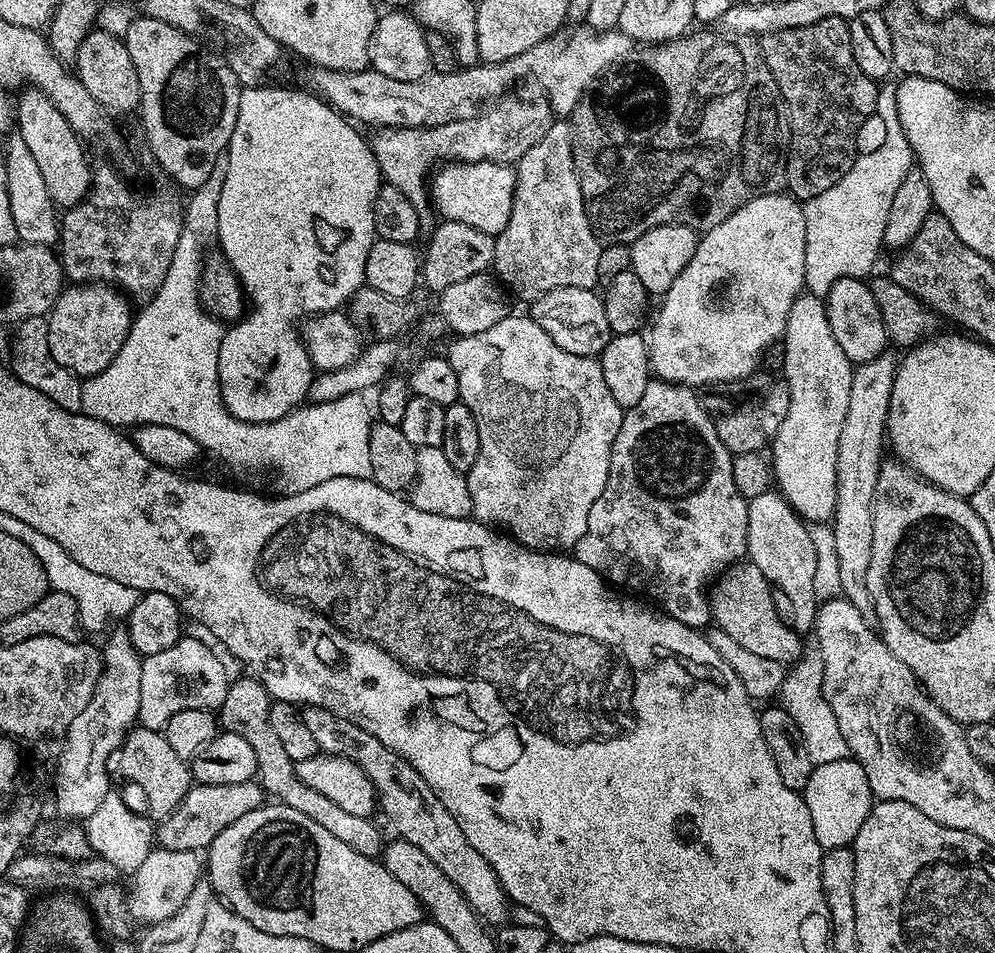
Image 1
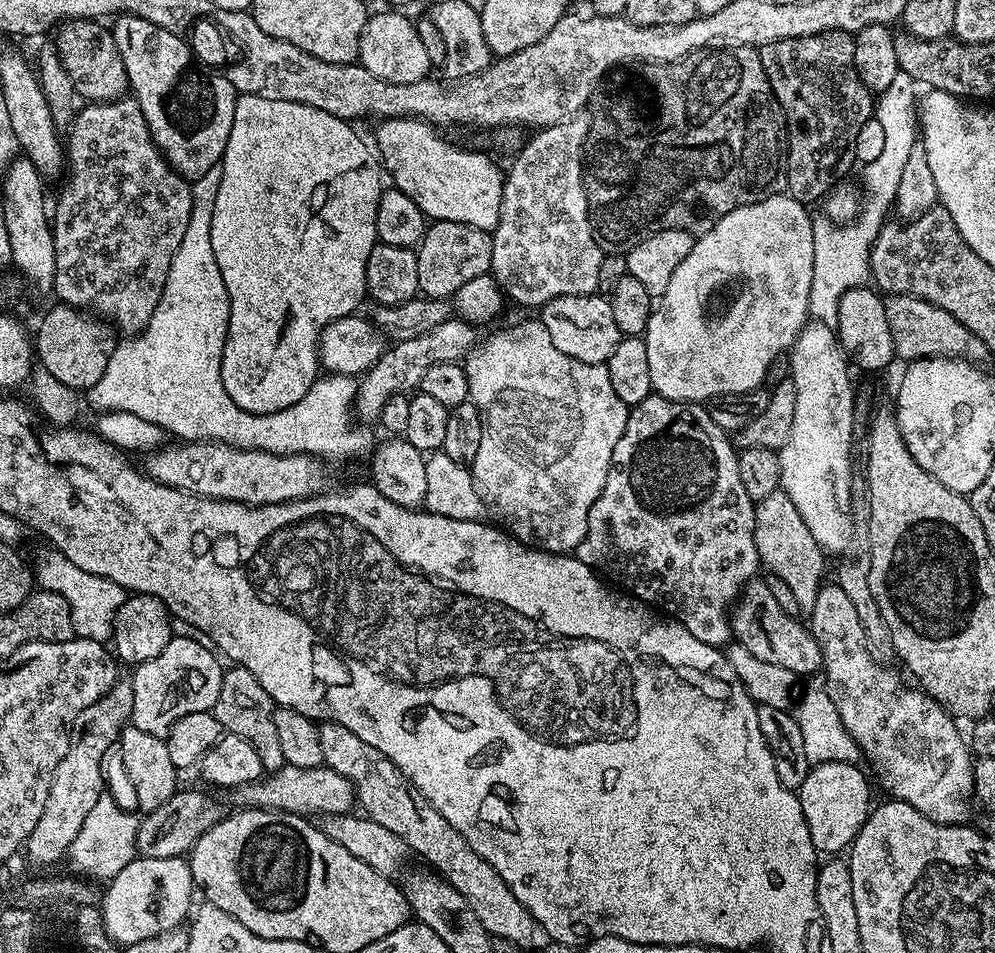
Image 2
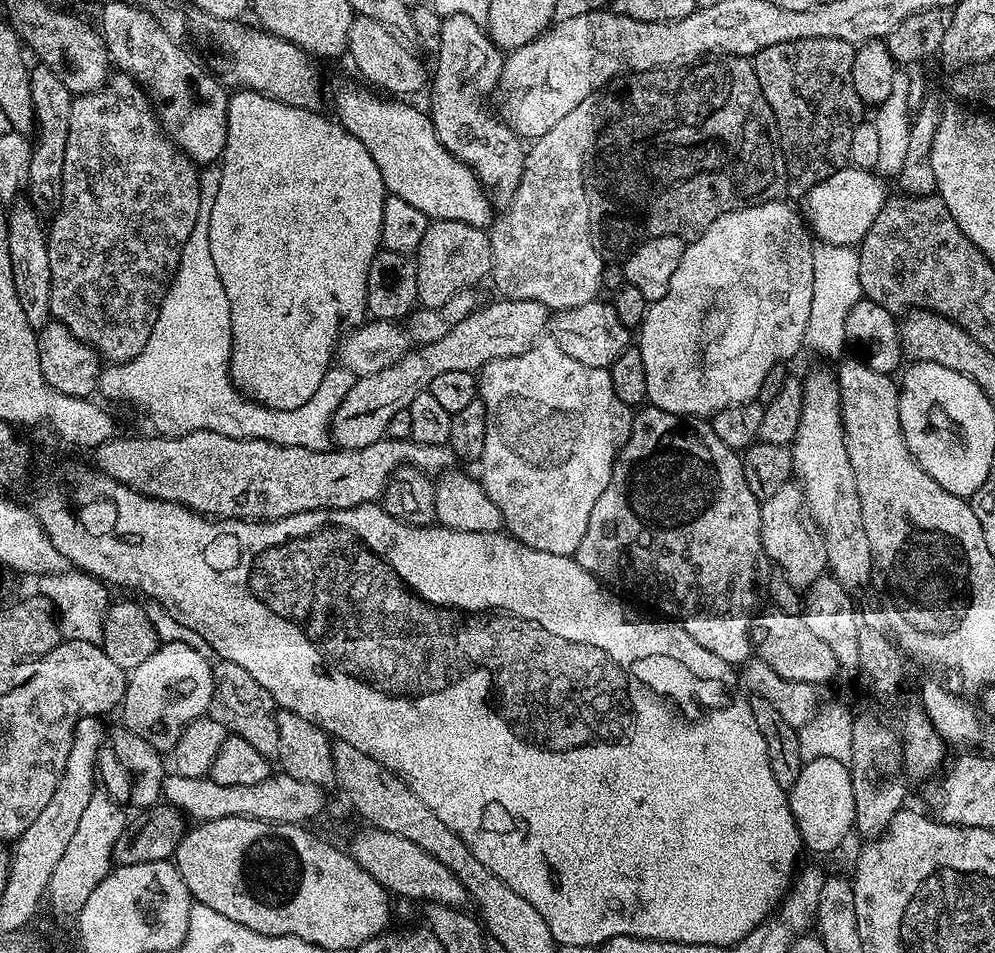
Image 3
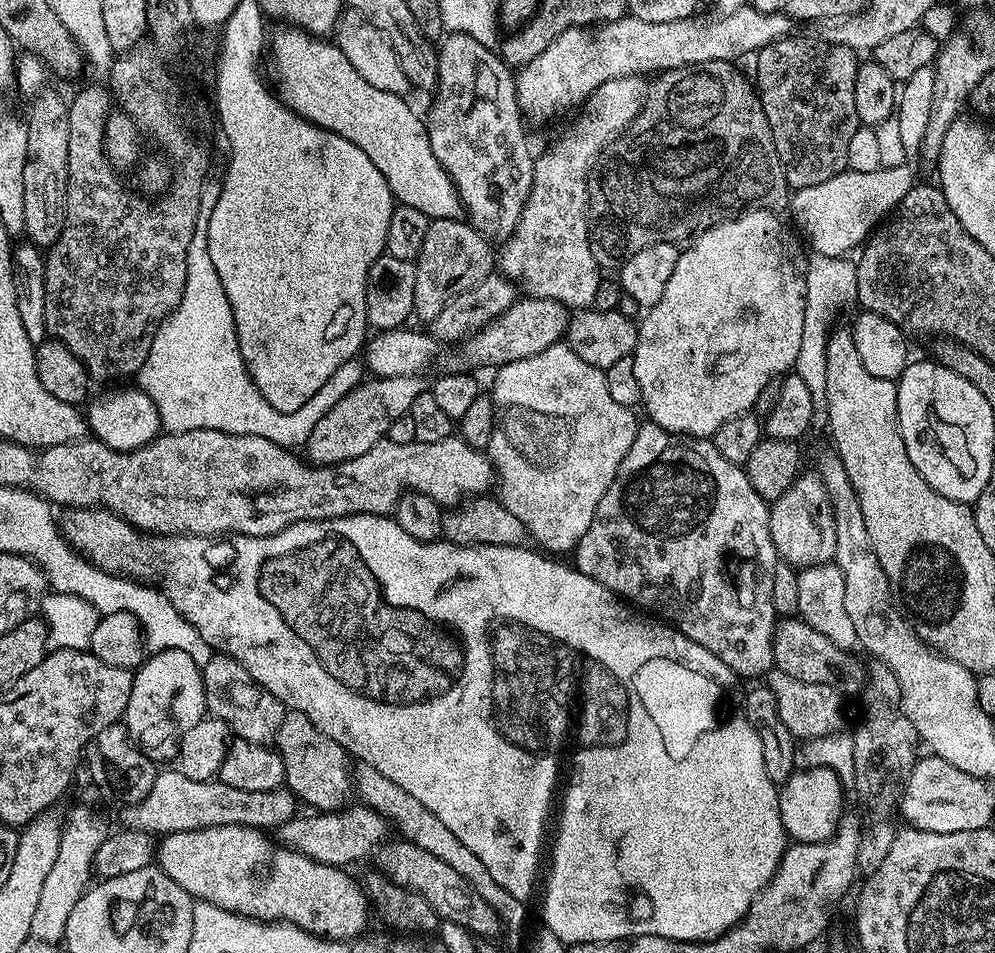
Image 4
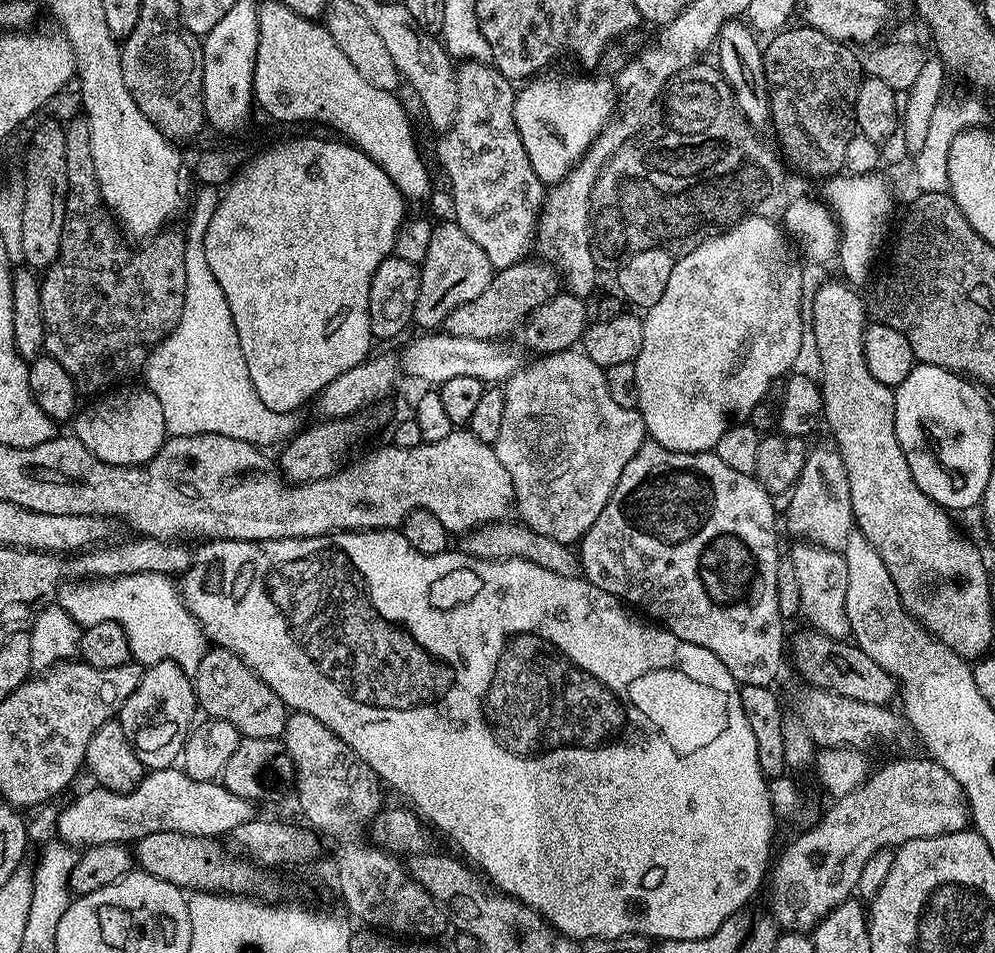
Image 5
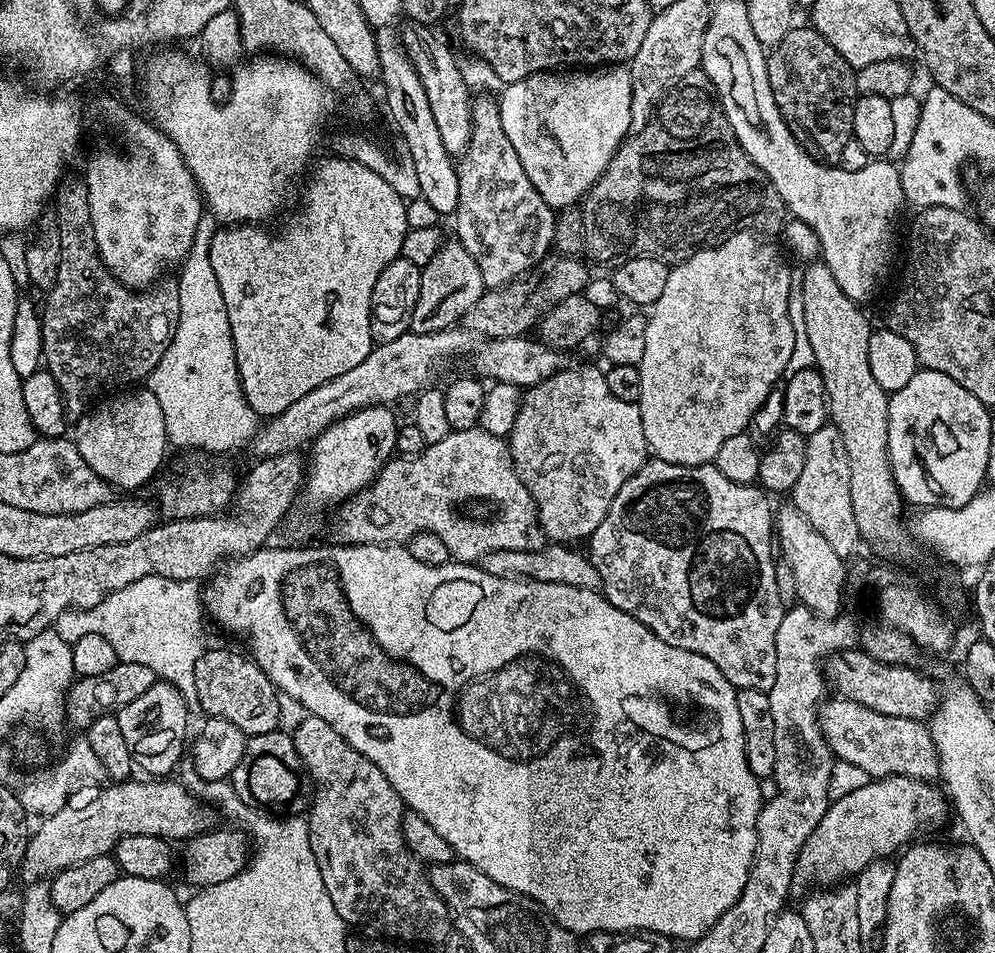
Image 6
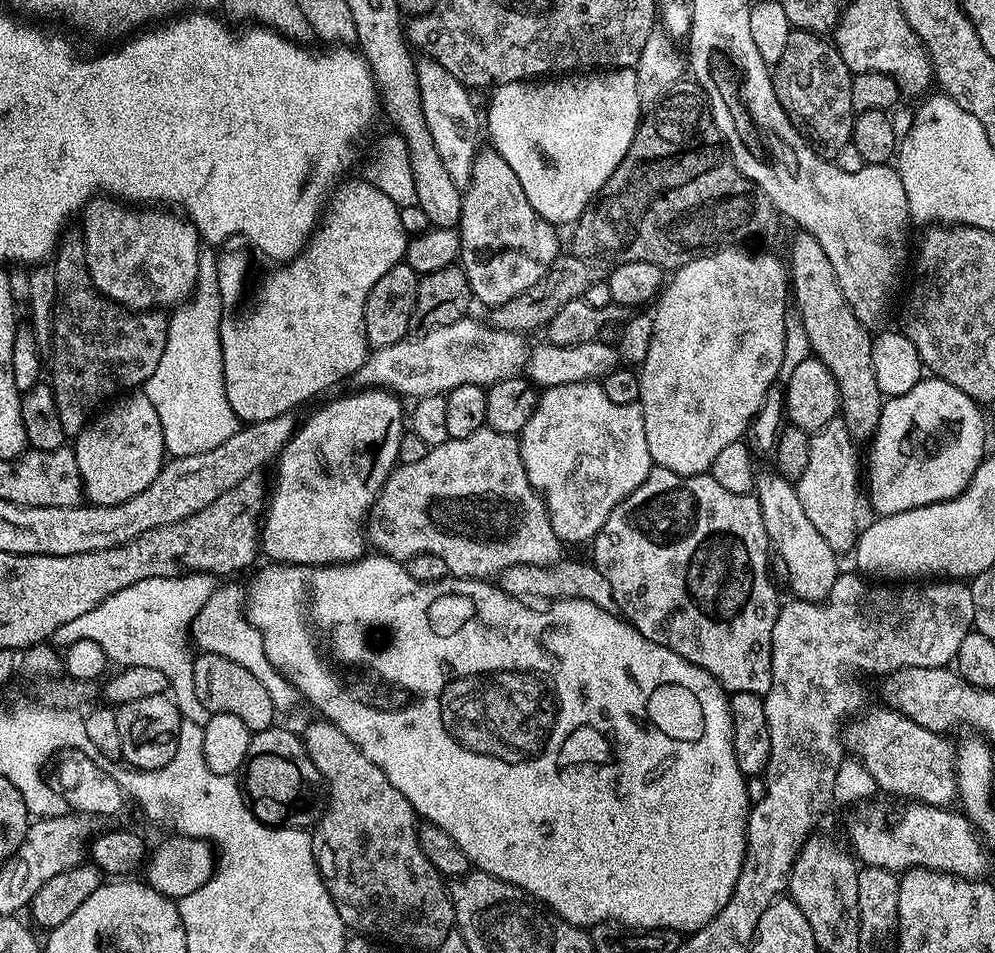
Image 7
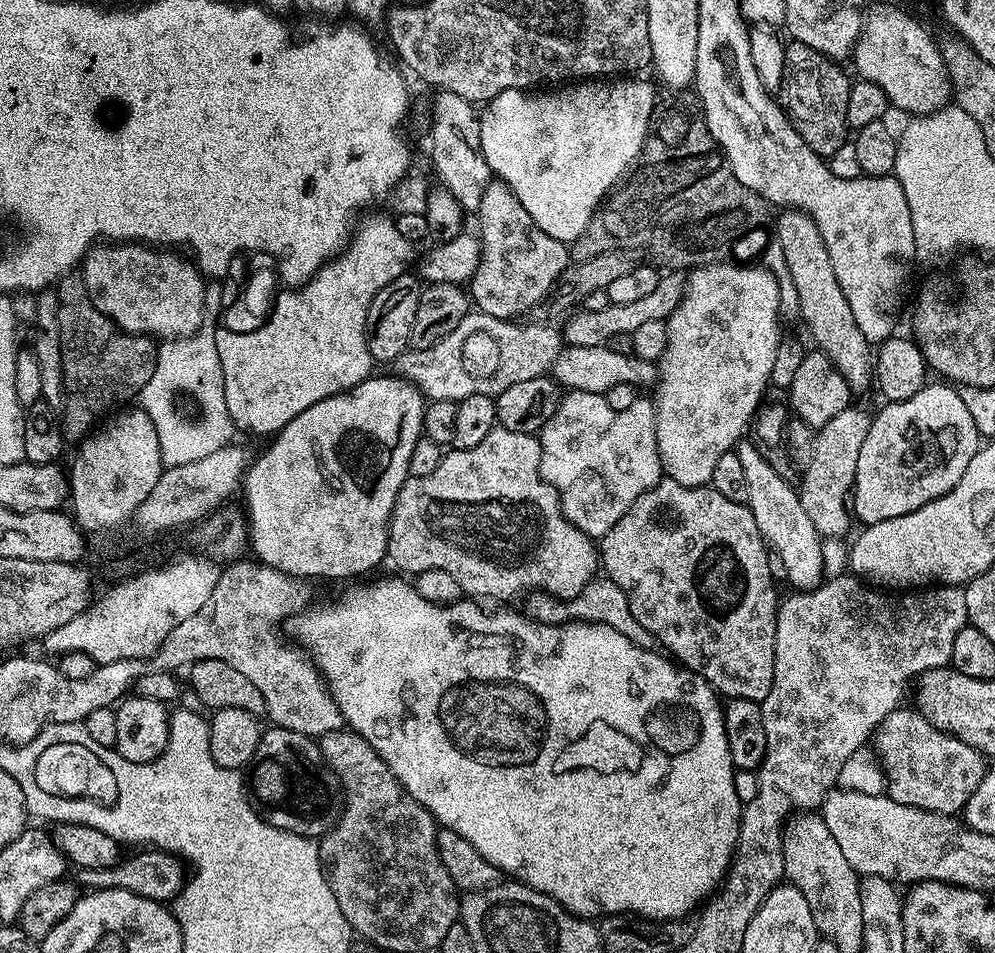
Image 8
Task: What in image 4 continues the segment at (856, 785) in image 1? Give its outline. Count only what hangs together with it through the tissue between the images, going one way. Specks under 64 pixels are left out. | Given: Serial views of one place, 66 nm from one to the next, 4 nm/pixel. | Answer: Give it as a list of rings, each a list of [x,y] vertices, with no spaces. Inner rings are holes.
[[[801,767],[793,772],[785,784],[779,785],[780,813],[782,826],[797,844],[826,842],[836,835],[840,817],[845,815],[845,785],[840,783],[838,774],[829,768]]]

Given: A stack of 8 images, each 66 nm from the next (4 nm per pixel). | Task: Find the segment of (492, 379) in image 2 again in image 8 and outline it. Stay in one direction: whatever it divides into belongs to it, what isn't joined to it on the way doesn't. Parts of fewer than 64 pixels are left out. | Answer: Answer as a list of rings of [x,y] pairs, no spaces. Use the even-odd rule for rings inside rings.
[[[565,391],[560,397],[560,404],[554,410],[554,414],[545,422],[543,428],[538,433],[540,441],[540,476],[550,486],[554,486],[554,490],[560,496],[560,505],[564,511],[564,516],[578,528],[593,538],[605,536],[614,526],[614,522],[618,522],[618,518],[622,518],[622,514],[626,514],[626,510],[630,510],[630,506],[642,494],[646,494],[660,479],[662,478],[662,469],[660,466],[660,455],[658,454],[658,446],[656,445],[656,409],[651,399],[644,400],[638,398],[634,402],[634,406],[629,406],[626,410],[613,410],[610,402],[606,402],[606,398],[599,392],[569,392]]]

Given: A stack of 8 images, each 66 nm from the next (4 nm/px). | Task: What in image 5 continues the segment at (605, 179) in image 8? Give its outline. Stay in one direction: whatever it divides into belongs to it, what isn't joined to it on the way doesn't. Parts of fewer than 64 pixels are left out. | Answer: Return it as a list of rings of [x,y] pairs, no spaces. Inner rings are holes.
[[[548,75],[529,79],[517,91],[514,122],[518,126],[522,146],[526,146],[530,166],[534,166],[534,174],[538,174],[545,185],[551,186],[563,180],[613,119],[618,108],[618,93],[611,79],[595,84],[584,76]]]

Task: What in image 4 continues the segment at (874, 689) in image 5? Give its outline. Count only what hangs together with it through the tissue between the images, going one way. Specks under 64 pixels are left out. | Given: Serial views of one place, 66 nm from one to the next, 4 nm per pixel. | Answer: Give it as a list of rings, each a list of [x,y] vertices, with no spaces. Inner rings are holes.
[[[781,619],[772,635],[772,658],[779,671],[790,674],[790,678],[798,678],[802,682],[818,682],[822,686],[837,688],[842,694],[859,693],[866,679],[865,661],[856,657],[855,651],[834,646],[826,634],[818,634],[805,620]]]

